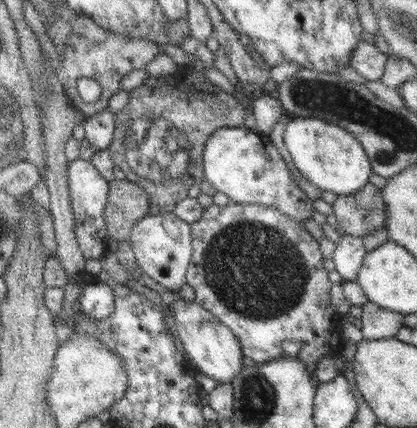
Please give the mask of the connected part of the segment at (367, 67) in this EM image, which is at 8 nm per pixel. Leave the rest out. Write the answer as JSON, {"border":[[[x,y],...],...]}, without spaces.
{"border":[[[365,41],[355,46],[349,55],[349,67],[365,80],[379,80],[385,69],[388,54],[381,53],[375,45]]]}

